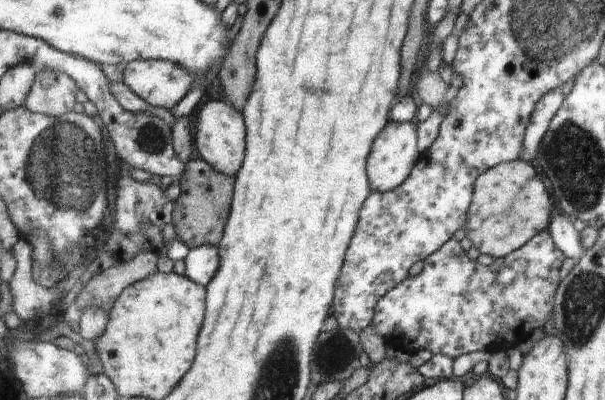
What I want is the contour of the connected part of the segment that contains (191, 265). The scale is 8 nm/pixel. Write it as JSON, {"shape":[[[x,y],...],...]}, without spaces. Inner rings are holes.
{"shape":[[[206,243],[189,249],[186,258],[182,262],[185,264],[185,275],[192,282],[205,287],[218,270],[218,248]]]}

